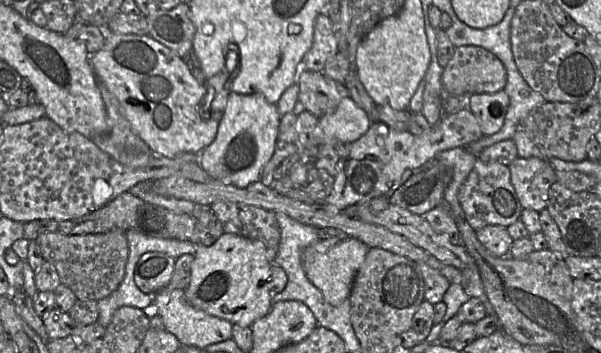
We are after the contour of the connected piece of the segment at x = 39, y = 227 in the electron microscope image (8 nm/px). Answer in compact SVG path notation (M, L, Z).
M125 192L102 206L101 208L81 218L67 221L33 220L24 224L24 237L34 241L42 233L63 233L66 235L96 234L114 230L126 232L130 229L157 238L173 238L182 241L191 241L197 227L197 219L192 214L177 214L157 205L152 205L141 198Z

